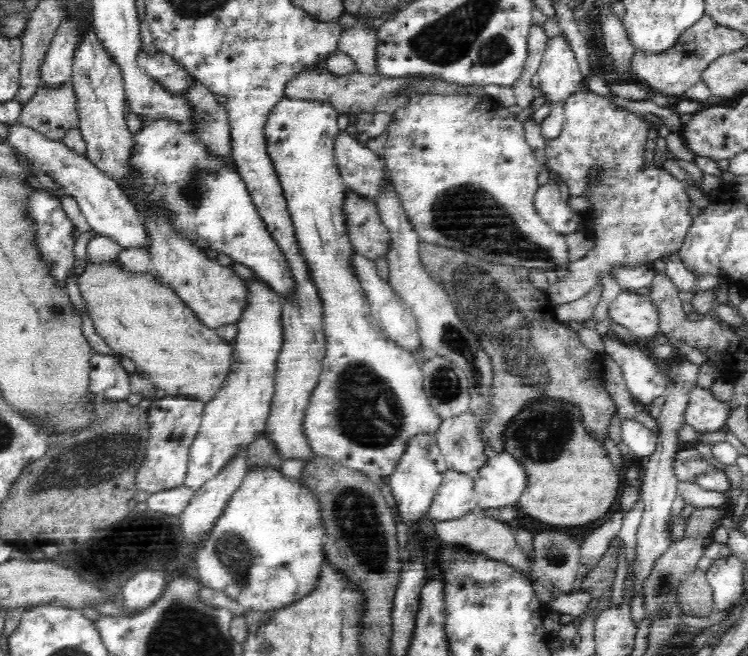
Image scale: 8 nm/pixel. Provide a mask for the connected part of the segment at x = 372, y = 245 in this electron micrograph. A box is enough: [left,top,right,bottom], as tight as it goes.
[342,189,389,262]

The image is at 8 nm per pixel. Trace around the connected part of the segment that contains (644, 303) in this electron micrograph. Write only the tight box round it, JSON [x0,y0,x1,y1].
[608,291,660,339]

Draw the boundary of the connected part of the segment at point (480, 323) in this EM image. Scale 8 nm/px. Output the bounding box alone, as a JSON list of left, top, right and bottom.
[419,242,616,453]

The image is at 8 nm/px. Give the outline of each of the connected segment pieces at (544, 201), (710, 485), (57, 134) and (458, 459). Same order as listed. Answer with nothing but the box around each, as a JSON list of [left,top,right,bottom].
[[534,183,586,235],[673,449,730,493],[15,82,78,140],[435,411,486,475]]

